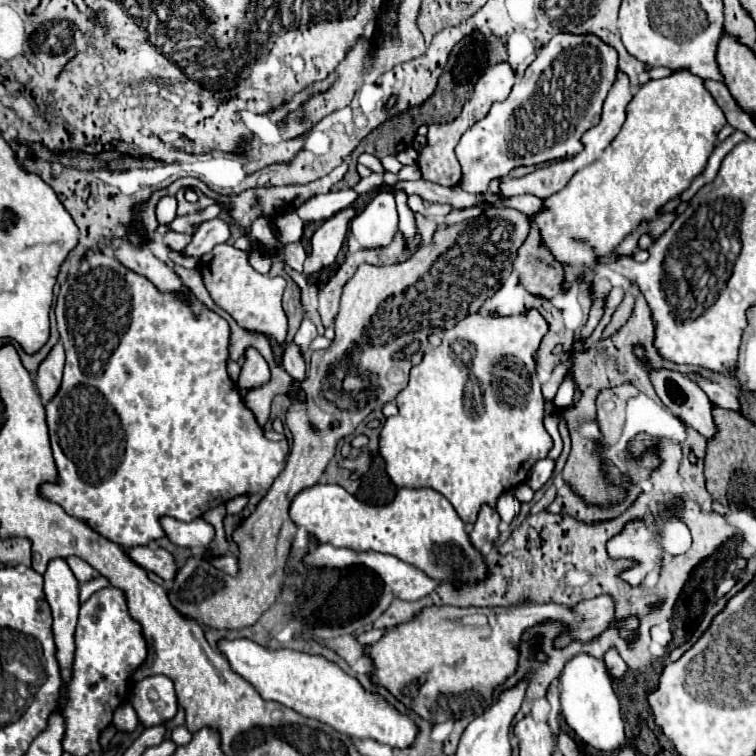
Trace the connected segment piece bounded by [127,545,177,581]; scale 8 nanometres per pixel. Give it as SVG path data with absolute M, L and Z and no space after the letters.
M139 545L133 549L127 549L129 557L141 565L147 571L155 571L161 579L165 581L173 581L175 573L177 573L177 565L171 553L167 553L165 549L151 549L147 545Z

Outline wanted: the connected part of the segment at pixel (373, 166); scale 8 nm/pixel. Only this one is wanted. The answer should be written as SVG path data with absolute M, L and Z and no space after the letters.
M363 153L358 158L358 163L368 167L372 172L382 172L383 165L381 161L374 155Z

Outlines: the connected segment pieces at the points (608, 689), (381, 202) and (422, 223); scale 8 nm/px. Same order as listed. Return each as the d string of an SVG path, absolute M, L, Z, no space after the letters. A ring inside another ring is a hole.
M585 653L573 657L561 675L561 717L573 733L597 751L617 751L625 745L621 705L613 693L613 679L603 661Z
M381 191L351 223L349 231L361 249L383 249L397 233L397 209L393 193Z
M417 215L417 227L419 227L419 233L421 233L421 237L423 237L421 243L427 245L427 243L431 241L435 229L439 229L439 223L433 221L433 219L427 219L425 215Z

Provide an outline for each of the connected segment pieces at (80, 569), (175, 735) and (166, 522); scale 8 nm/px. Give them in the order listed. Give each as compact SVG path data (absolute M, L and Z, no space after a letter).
M67 557L67 563L69 563L69 567L71 567L71 571L75 573L75 577L77 577L79 583L85 583L85 581L89 581L89 579L99 577L99 573L97 573L89 563L85 563L85 561L79 559L79 557Z
M180 726L173 730L171 739L177 746L185 745L192 739L192 734L185 726Z
M163 517L161 523L163 523L167 537L179 547L205 549L211 545L211 541L215 537L213 527L207 521L203 521L201 517L193 519L191 523L183 523L183 521L177 521L173 517Z

